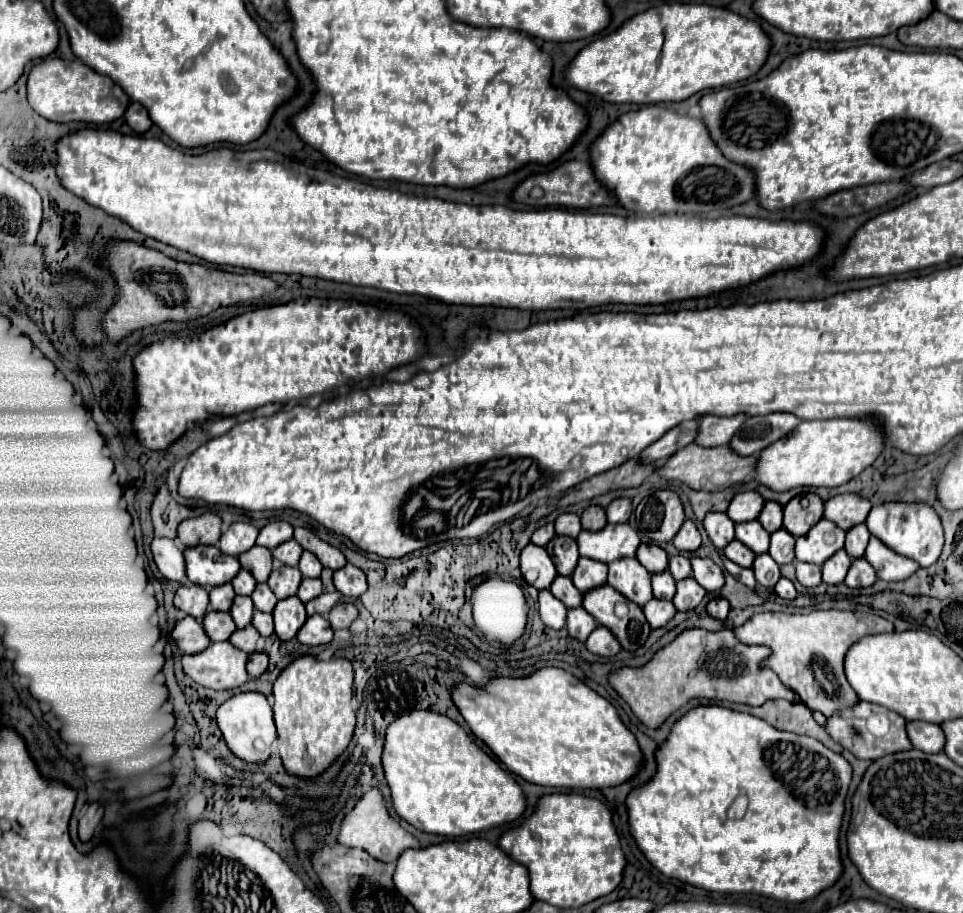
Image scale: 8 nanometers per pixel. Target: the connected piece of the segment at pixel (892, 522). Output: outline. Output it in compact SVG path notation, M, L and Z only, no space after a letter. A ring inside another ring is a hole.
M888 502L888 504L880 504L874 506L868 514L866 526L870 530L872 536L876 536L880 542L884 542L886 546L890 546L890 550L916 560L922 568L932 566L940 554L942 554L942 546L944 546L944 530L940 524L938 514L934 514L932 508L928 508L926 504L902 504L902 502Z

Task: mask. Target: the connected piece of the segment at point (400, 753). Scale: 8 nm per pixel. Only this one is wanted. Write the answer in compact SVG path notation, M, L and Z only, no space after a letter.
M416 710L394 720L386 732L382 764L398 816L428 834L466 836L514 822L526 810L526 796L520 784L498 762L494 762L460 724L438 712Z

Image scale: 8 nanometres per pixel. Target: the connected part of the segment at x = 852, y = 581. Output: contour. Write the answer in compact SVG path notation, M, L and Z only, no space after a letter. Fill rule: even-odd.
M866 558L854 560L848 570L848 576L844 580L844 584L848 588L868 588L874 582L876 582L876 574L874 574L874 568L866 562Z

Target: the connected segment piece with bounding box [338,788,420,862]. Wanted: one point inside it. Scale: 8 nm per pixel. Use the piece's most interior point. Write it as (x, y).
(369, 826)

